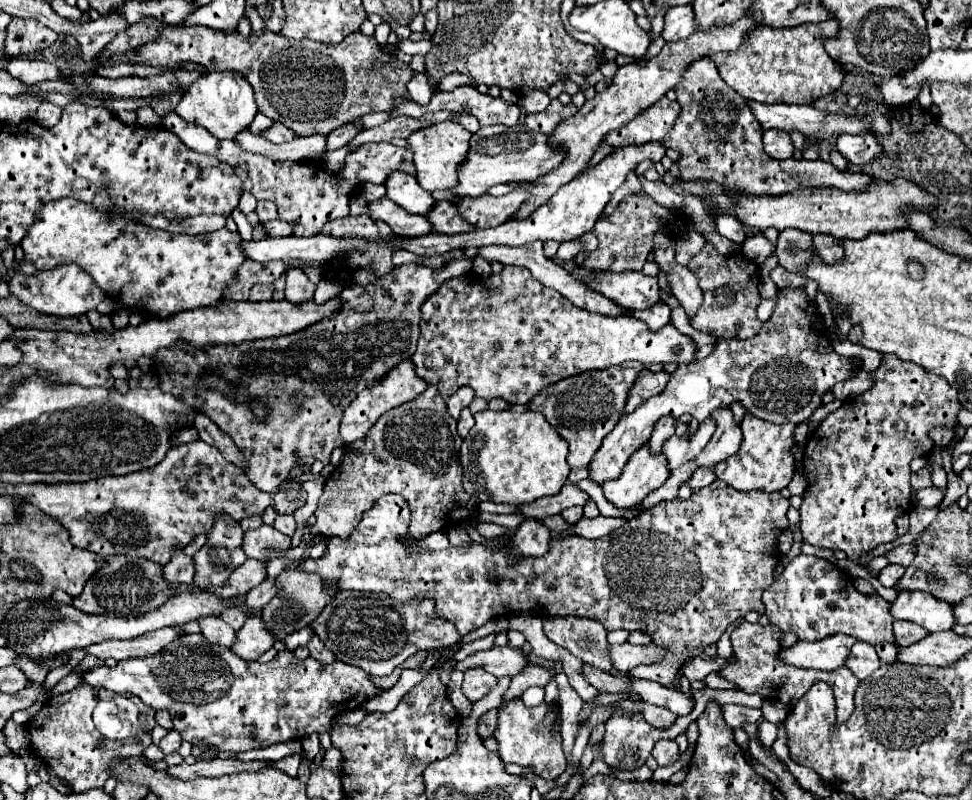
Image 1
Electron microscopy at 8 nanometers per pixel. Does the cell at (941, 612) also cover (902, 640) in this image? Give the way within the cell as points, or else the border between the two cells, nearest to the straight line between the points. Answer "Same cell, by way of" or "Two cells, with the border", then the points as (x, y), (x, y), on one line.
Two cells, with the border (894, 620), (912, 621), (913, 623), (920, 625), (922, 628), (925, 628), (928, 631), (928, 633)

